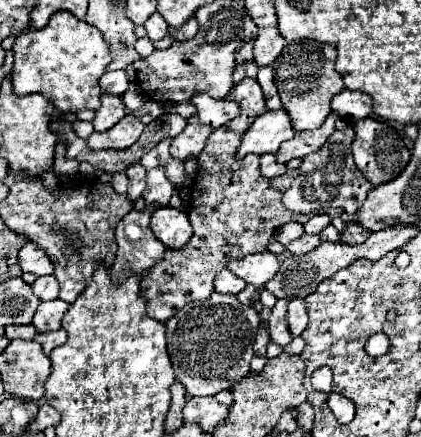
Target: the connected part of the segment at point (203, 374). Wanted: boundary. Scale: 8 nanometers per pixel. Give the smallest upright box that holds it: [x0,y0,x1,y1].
[165,292,259,396]

